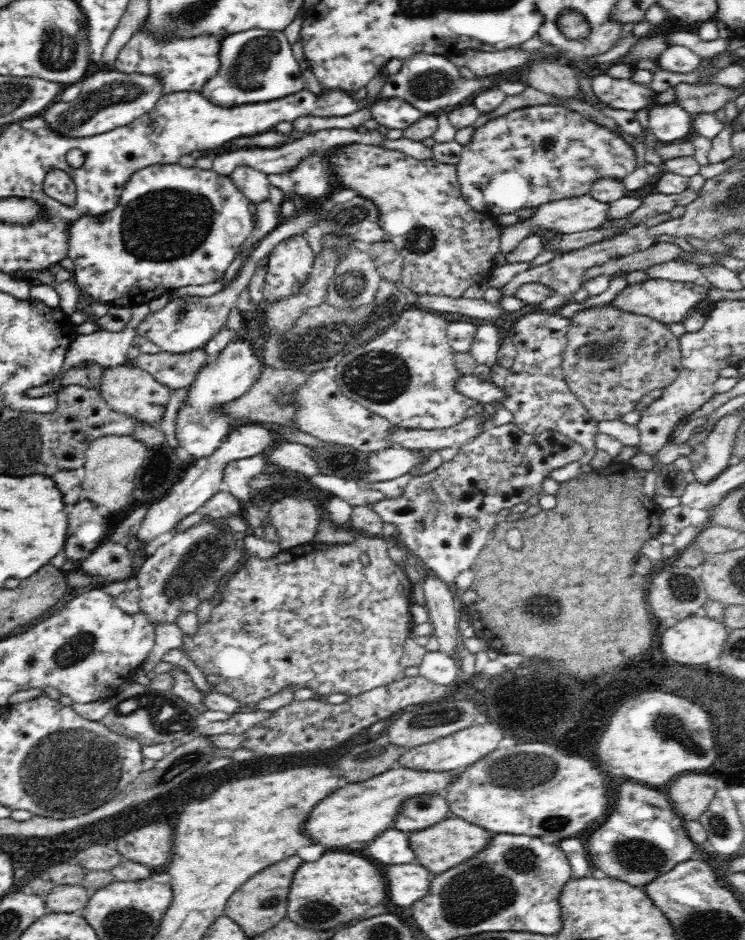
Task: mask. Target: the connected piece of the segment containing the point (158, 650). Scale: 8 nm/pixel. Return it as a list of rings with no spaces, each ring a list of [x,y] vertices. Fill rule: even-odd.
[[[174,621],[152,622],[155,630],[155,643],[147,659],[141,665],[149,672],[156,666],[160,658],[172,650],[172,648],[181,649],[182,639],[185,635],[182,629]]]

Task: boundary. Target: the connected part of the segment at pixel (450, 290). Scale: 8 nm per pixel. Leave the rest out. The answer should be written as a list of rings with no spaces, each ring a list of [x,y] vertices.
[[[354,143],[329,151],[327,166],[333,176],[334,186],[355,192],[357,196],[370,200],[377,208],[379,225],[403,258],[401,282],[412,292],[448,298],[464,297],[467,288],[487,280],[495,268],[494,256],[501,253],[500,225],[493,217],[478,212],[467,203],[460,193],[454,165],[442,164],[433,158],[417,160],[398,150]]]

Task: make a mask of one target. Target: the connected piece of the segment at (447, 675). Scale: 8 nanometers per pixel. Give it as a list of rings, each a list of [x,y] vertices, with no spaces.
[[[442,651],[426,652],[419,664],[419,674],[438,683],[454,684],[459,680],[460,660]]]

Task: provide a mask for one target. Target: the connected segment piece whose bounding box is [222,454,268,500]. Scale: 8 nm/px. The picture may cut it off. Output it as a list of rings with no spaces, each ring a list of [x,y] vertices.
[[[266,454],[252,459],[240,459],[224,468],[222,481],[229,488],[229,493],[237,499],[250,500],[251,498],[251,481],[257,478],[264,470]]]

